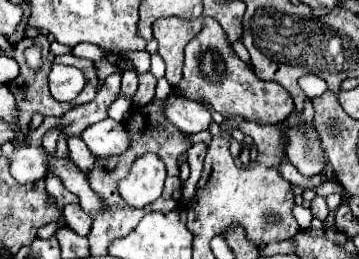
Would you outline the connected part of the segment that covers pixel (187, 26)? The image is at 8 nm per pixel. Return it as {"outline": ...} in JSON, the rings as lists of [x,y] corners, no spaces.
{"outline":[[[164,17],[154,21],[154,37],[158,39],[158,55],[168,67],[168,83],[176,87],[184,67],[184,47],[200,33],[200,19],[184,21],[180,17]]]}

